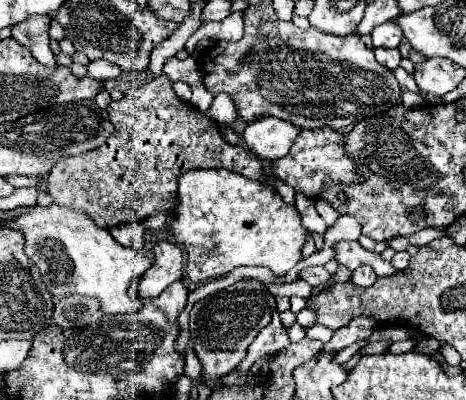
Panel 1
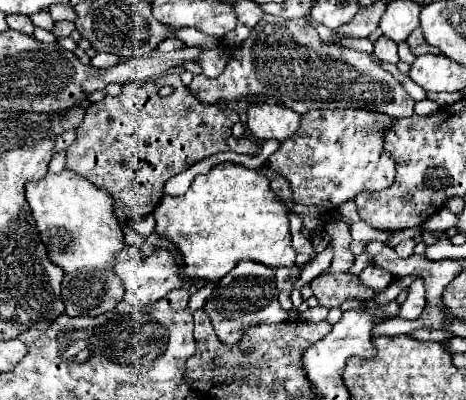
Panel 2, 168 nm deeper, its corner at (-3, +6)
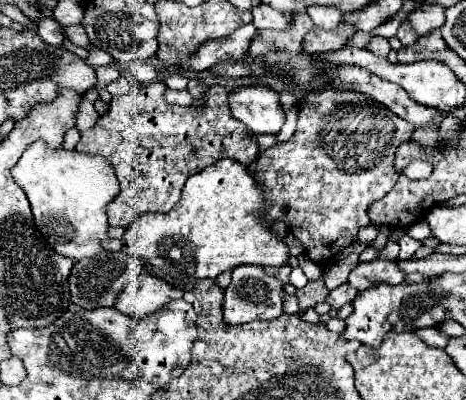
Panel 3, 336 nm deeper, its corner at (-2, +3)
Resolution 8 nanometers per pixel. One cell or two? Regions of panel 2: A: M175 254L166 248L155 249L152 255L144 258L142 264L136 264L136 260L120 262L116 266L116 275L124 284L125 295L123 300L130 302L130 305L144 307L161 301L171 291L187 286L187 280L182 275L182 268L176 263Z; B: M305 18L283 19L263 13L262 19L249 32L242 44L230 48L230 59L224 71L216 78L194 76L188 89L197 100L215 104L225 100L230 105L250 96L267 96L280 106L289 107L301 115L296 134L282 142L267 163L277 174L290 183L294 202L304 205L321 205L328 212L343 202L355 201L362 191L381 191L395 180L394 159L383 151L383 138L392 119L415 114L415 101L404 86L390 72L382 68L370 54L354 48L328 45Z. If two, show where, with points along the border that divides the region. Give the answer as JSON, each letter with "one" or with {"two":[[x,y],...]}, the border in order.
{"A":"one","B":{"two":[[301,115],[310,109],[362,108],[389,115],[393,118]]}}

